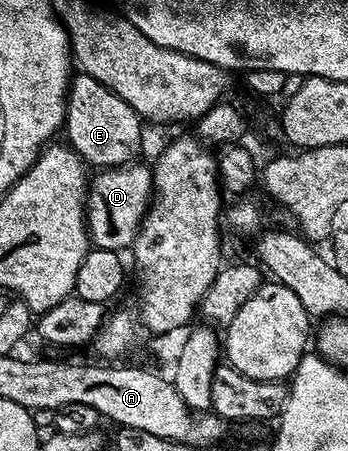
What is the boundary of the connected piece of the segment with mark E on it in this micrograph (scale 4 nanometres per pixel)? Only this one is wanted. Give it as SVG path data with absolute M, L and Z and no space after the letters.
M81 72L70 80L66 96L66 121L64 123L65 141L82 157L82 161L94 168L113 168L135 161L138 145L142 138L138 129L144 126L143 119L116 92L104 88L100 80Z

